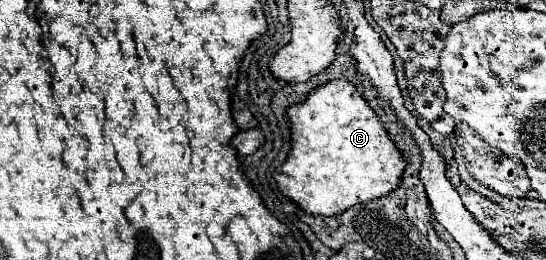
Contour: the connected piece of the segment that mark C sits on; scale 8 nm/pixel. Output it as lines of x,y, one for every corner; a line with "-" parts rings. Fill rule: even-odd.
329,80
317,86
315,90
311,90
311,94
307,94
305,100
289,106
287,116
291,130
291,152
273,178
279,190
295,204
299,204
299,208
303,208
305,212
315,216
333,216
359,202
381,198
399,186
407,162
393,146
377,114
369,108
369,104
351,82

